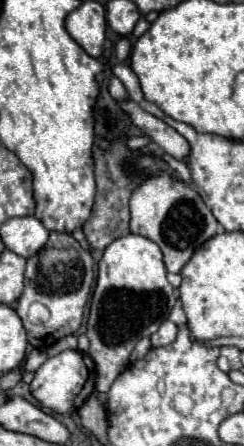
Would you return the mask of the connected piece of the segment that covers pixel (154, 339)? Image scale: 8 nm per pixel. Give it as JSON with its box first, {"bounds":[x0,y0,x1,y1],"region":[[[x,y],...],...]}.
{"bounds":[151,319,177,347],"region":[[[165,319],[159,327],[159,331],[151,335],[151,343],[153,343],[153,347],[161,347],[161,345],[169,345],[171,341],[175,341],[175,337],[177,337],[177,325],[173,321]]]}

